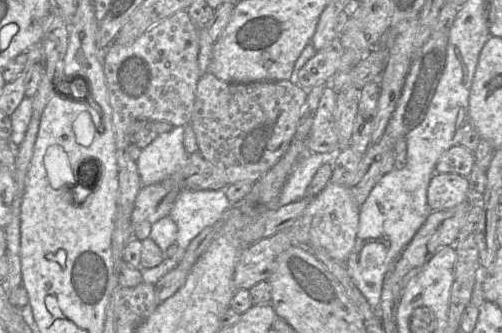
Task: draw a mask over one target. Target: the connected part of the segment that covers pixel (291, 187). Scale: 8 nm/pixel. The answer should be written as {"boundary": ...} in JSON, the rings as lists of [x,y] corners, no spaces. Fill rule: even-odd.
{"boundary":[[[307,152],[297,162],[278,197],[278,206],[296,202],[305,197],[306,189],[317,170],[334,155]]]}

